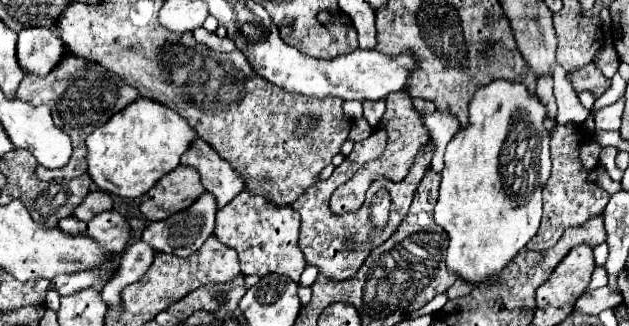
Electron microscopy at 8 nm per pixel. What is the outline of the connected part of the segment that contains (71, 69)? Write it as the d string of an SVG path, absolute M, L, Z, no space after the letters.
M66 54L58 62L58 68L54 68L54 72L50 72L48 76L44 78L24 76L16 90L16 98L30 102L30 104L48 104L52 108L54 124L72 138L74 152L72 152L70 162L62 170L49 170L38 164L36 176L48 182L56 178L70 180L70 178L78 178L80 174L84 174L88 168L86 166L86 146L84 146L86 136L94 128L106 124L124 106L134 102L138 98L138 92L130 88L128 84L124 84L124 80L118 74L110 72L108 68L102 68L102 64L78 58L74 54Z

